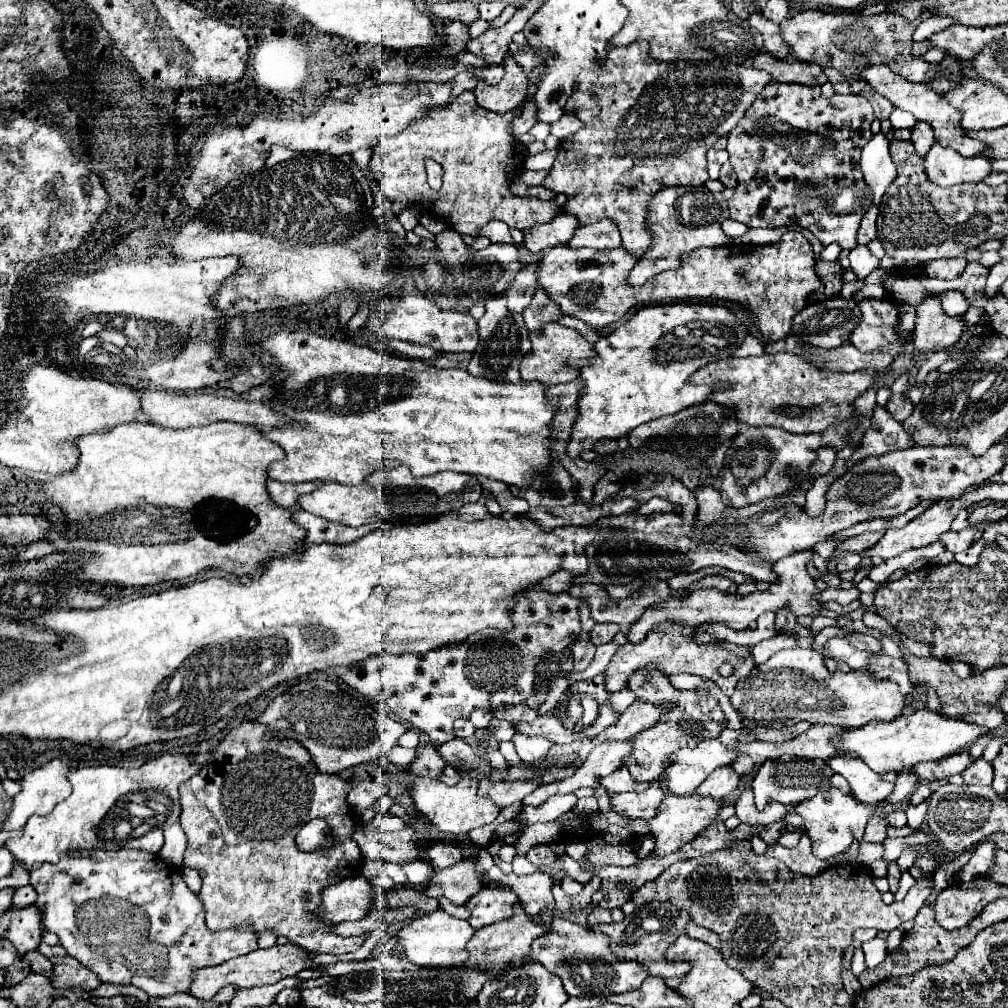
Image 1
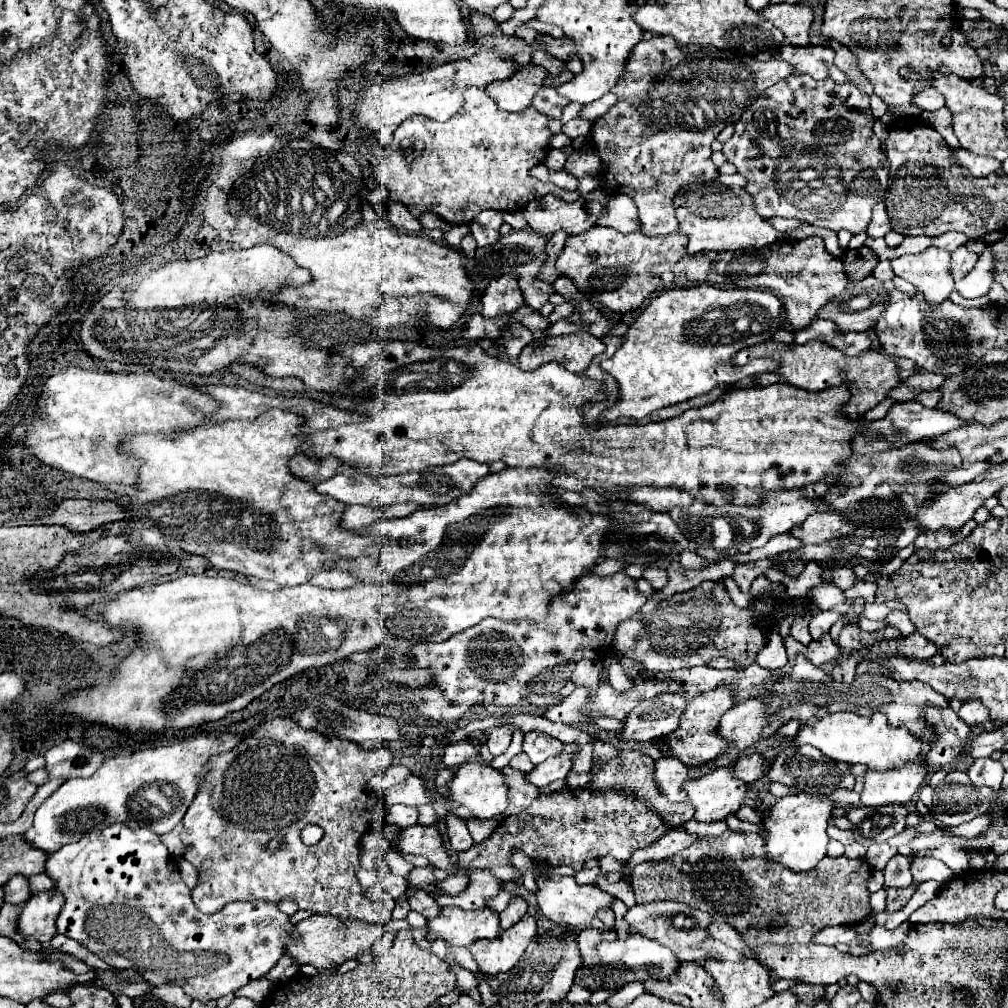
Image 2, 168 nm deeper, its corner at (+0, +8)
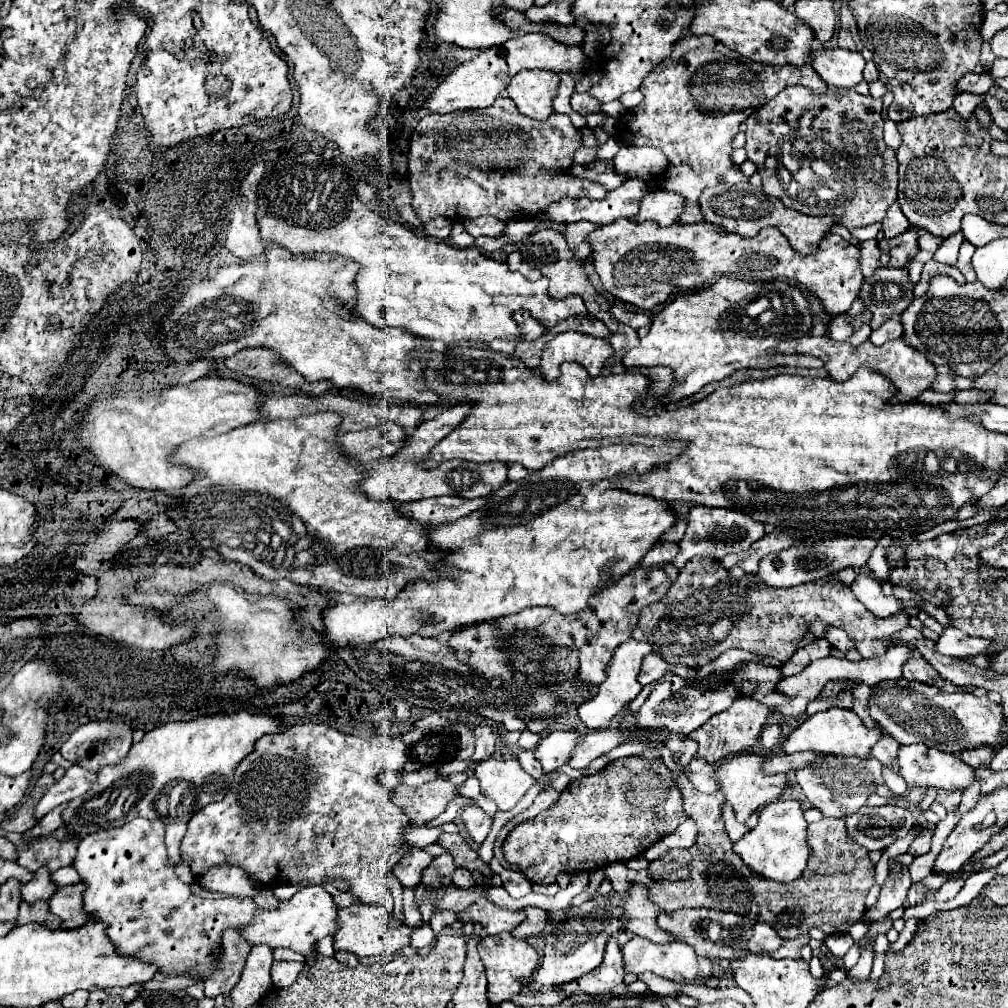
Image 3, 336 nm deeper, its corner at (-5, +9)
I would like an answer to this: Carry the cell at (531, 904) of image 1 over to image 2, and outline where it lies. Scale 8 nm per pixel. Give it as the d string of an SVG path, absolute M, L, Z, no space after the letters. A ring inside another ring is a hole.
M548 875L538 877L538 885L540 885L540 889L536 891L538 905L552 923L560 927L570 927L570 929L586 929L586 927L606 929L606 925L596 915L600 909L612 909L616 899L610 893L602 891L598 885L578 885L574 877L548 879Z

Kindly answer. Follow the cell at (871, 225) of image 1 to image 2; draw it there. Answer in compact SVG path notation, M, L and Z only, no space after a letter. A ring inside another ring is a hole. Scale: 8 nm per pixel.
M882 201L878 205L874 205L872 221L870 221L866 231L868 231L870 237L884 237L888 231L892 231L892 225L890 225L890 219L888 219L888 213L886 213L886 205Z

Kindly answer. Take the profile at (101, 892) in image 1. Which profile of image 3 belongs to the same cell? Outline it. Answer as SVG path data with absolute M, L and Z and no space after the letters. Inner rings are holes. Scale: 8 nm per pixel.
M135 818L119 828L99 830L91 836L85 836L77 846L77 856L73 860L73 868L83 878L85 890L83 890L83 912L91 922L103 922L107 924L107 936L117 948L119 956L133 956L135 960L143 960L149 964L155 964L161 972L167 972L167 976L191 976L195 980L207 980L215 974L219 968L219 956L221 956L221 936L227 928L235 928L251 946L267 944L271 950L277 948L289 948L307 958L307 964L317 958L317 952L313 950L315 942L331 936L337 928L337 908L333 904L333 898L323 888L301 888L291 900L279 902L277 908L265 910L257 906L251 898L243 900L211 900L211 898L199 898L189 890L189 884L183 884L175 876L175 868L169 862L167 848L163 842L163 820L145 820Z

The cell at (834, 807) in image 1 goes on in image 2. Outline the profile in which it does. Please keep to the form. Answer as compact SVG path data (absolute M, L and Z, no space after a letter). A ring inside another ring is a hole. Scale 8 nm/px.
M808 793L798 795L786 795L778 799L766 817L762 817L762 831L764 837L764 849L766 849L766 861L768 863L780 863L782 867L788 867L792 871L808 871L818 865L820 859L826 857L826 845L828 845L828 815L832 811L830 801L820 801Z

